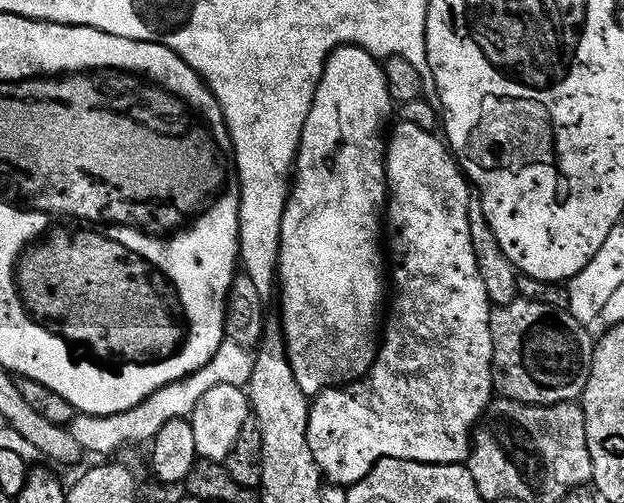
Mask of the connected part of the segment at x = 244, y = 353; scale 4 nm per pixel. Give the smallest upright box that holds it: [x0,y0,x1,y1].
[68,340,254,455]

